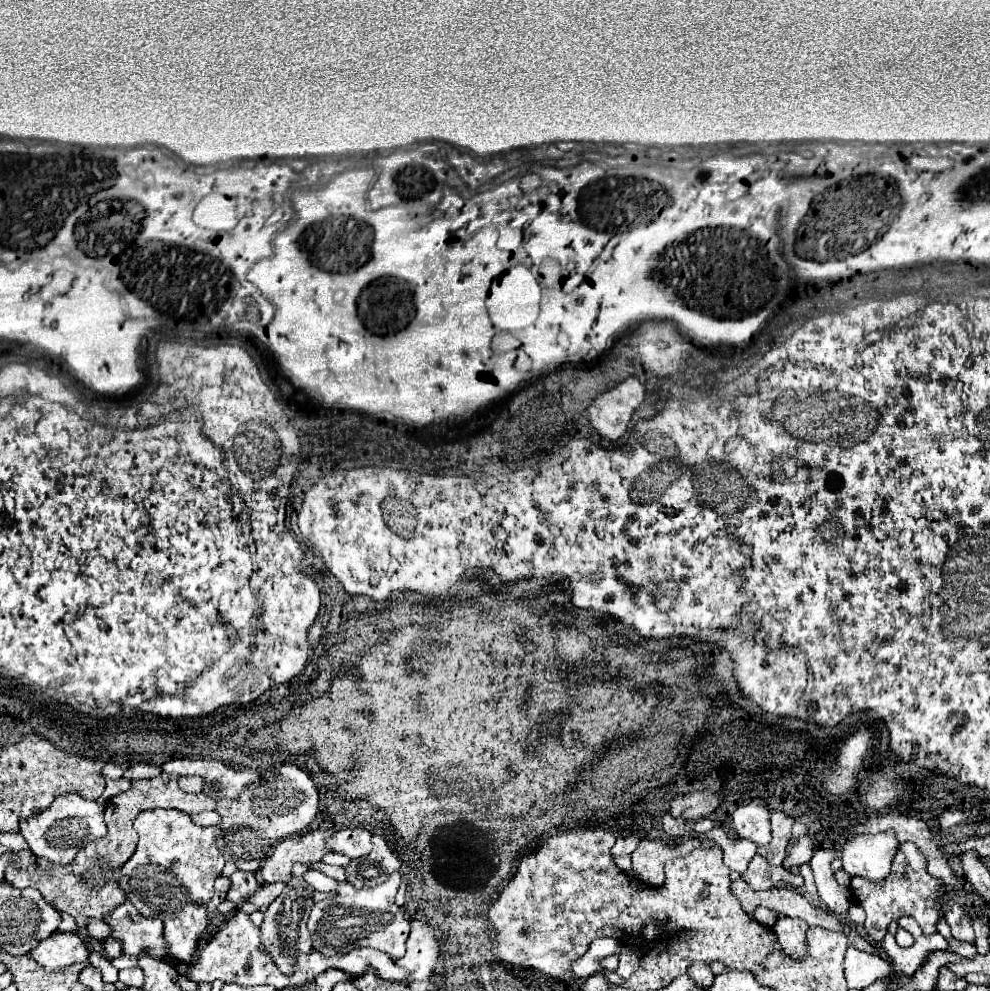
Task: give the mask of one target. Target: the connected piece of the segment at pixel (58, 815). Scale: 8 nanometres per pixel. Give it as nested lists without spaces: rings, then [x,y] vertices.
[[[63,793],[59,795],[47,809],[31,813],[27,819],[21,819],[21,835],[29,843],[31,851],[37,857],[45,857],[51,863],[71,863],[77,851],[85,844],[94,841],[98,836],[103,837],[107,833],[107,827],[104,819],[105,804],[99,801],[87,801],[79,793]]]

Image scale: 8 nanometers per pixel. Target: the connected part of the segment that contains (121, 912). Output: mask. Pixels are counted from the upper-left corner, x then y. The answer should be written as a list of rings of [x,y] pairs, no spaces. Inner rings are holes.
[[[125,901],[111,911],[105,917],[105,923],[115,929],[113,937],[123,943],[125,953],[149,953],[155,959],[169,957],[165,947],[167,941],[163,939],[163,919],[141,915],[131,901]]]

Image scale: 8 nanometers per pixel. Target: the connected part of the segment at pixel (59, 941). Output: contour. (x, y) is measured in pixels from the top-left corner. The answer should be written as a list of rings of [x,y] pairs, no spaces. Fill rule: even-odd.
[[[53,933],[29,953],[43,969],[57,971],[89,957],[89,949],[75,933]]]

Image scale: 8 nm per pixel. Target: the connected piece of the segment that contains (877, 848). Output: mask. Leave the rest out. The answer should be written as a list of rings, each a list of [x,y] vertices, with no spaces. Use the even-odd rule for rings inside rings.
[[[893,829],[875,835],[855,835],[843,847],[843,869],[853,877],[861,875],[871,881],[885,879],[897,849],[899,841]]]

